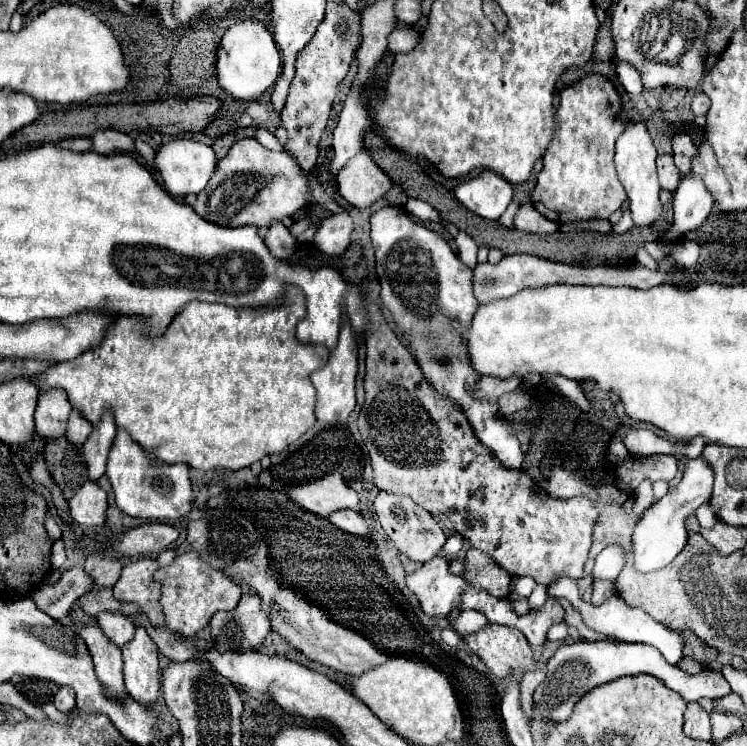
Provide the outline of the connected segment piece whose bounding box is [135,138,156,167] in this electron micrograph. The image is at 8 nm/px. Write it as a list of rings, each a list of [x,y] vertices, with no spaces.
[[[140,138],[135,139],[135,148],[136,151],[139,151],[139,154],[144,157],[144,161],[146,161],[150,167],[154,167],[154,155],[156,155],[156,151]]]

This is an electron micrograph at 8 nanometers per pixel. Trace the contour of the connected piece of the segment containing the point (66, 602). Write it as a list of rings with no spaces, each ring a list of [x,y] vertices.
[[[72,567],[62,573],[62,579],[56,585],[46,583],[34,591],[32,599],[40,611],[48,613],[54,619],[62,619],[66,617],[66,611],[70,611],[72,603],[92,587],[94,579],[82,567]]]

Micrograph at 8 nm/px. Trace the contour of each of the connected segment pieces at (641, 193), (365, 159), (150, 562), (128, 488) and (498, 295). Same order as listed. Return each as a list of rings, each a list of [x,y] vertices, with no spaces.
[[[630,121],[628,127],[622,131],[622,135],[616,141],[616,171],[618,177],[628,193],[630,211],[636,227],[648,227],[656,223],[662,215],[662,205],[658,201],[660,183],[656,177],[656,149],[652,145],[652,139],[646,131],[646,125],[642,121]]]
[[[368,151],[354,155],[338,171],[338,191],[354,207],[364,209],[382,199],[392,187],[390,177],[370,159]]]
[[[134,557],[128,561],[128,565],[122,569],[122,575],[118,579],[118,583],[114,585],[114,597],[118,601],[126,601],[126,603],[136,603],[142,611],[142,615],[148,617],[148,621],[154,627],[164,627],[164,615],[162,615],[162,607],[160,607],[160,587],[158,581],[154,579],[154,573],[160,569],[158,559],[150,559],[150,557]]]
[[[118,427],[114,445],[108,455],[106,477],[112,483],[118,509],[122,509],[130,517],[170,521],[184,517],[190,511],[192,485],[188,477],[188,465],[158,461],[158,457],[148,455],[138,443],[134,443],[122,427]]]
[[[508,255],[500,263],[490,265],[476,265],[474,269],[474,295],[480,303],[488,303],[494,299],[504,299],[512,297],[522,289],[528,287],[546,287],[546,285],[556,285],[556,283],[568,283],[568,285],[628,285],[636,289],[650,289],[654,285],[670,283],[672,275],[670,273],[660,273],[660,271],[650,271],[646,267],[614,267],[614,265],[598,265],[598,267],[578,267],[578,265],[564,265],[564,263],[554,263],[546,259],[538,259],[534,255]]]

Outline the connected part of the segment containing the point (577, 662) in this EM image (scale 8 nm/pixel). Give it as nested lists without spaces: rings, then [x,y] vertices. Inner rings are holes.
[[[580,641],[574,645],[562,645],[556,655],[548,661],[548,671],[546,679],[542,685],[534,691],[534,719],[544,721],[544,719],[558,719],[560,723],[566,721],[578,703],[582,695],[592,691],[598,685],[610,683],[620,677],[628,675],[652,675],[660,679],[666,687],[672,691],[680,693],[686,701],[698,701],[702,697],[708,699],[718,699],[730,693],[730,685],[722,677],[722,673],[716,671],[702,671],[698,675],[688,675],[680,667],[670,665],[662,653],[652,647],[652,645],[642,645],[642,643],[612,643],[612,641]]]

